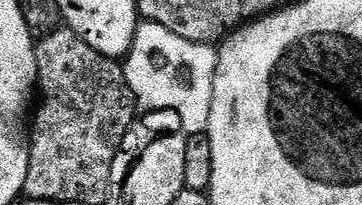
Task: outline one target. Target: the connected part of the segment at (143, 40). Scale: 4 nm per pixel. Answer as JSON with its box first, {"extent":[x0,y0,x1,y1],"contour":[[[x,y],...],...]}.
{"extent":[124,21,218,134],"contour":[[[143,21],[139,25],[130,53],[124,59],[124,69],[128,88],[132,88],[134,101],[146,110],[175,110],[182,117],[185,133],[206,134],[210,129],[212,116],[212,88],[216,76],[218,51],[213,45],[204,42],[184,40],[184,36],[176,36],[176,32],[168,32],[155,22]]]}

